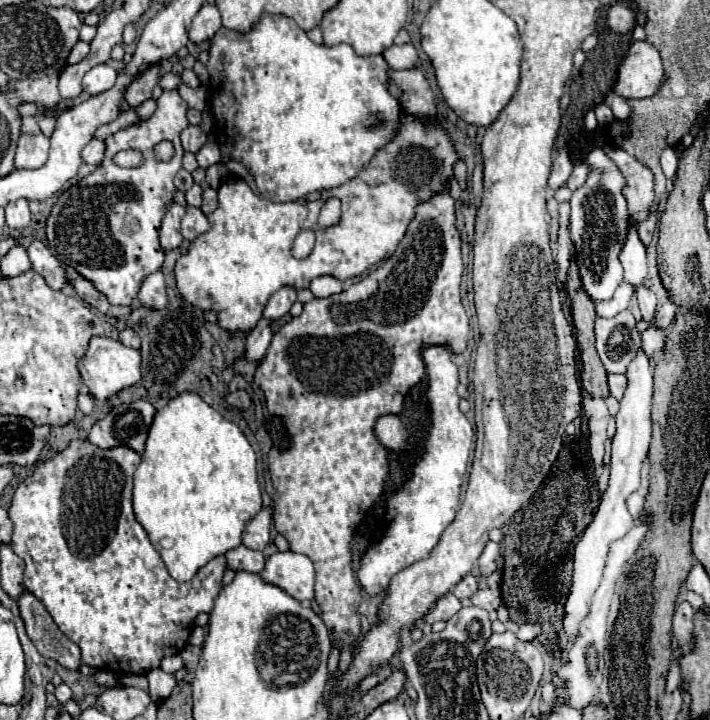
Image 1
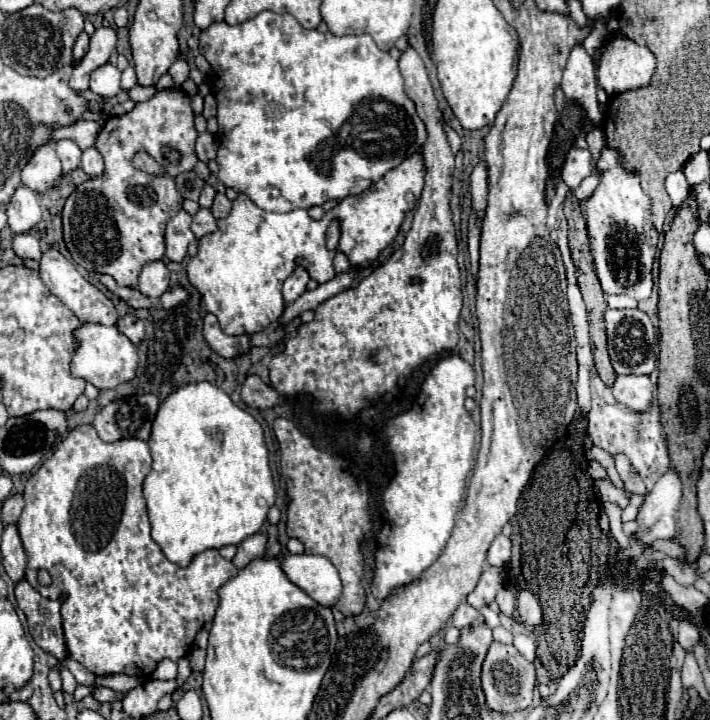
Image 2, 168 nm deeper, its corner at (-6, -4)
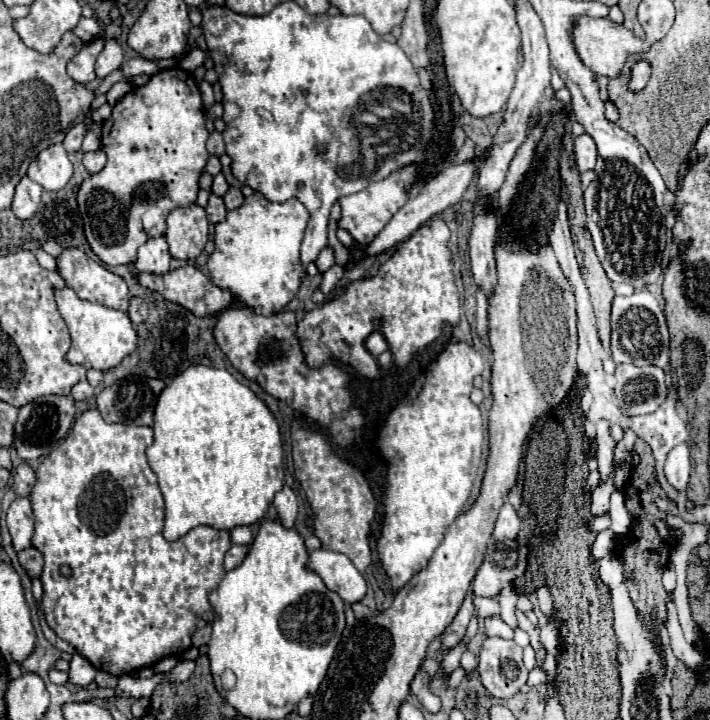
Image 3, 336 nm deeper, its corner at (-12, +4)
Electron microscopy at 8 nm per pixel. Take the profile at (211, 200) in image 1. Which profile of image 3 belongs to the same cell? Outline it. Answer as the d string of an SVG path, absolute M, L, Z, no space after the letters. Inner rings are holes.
M230 188L226 194L224 194L224 202L226 202L226 208L228 210L234 210L234 208L240 208L242 202L244 202L244 196L238 188Z

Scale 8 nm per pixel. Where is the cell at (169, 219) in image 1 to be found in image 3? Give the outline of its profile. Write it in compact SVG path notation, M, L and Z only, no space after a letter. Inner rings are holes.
M202 206L176 208L168 216L166 230L172 258L196 260L208 242L208 218Z

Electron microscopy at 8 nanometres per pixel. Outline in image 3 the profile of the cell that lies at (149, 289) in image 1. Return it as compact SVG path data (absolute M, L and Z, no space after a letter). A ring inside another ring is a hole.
M158 236L158 238L148 238L138 248L138 258L136 258L134 266L138 272L164 274L164 272L168 272L170 260L172 260L172 256L168 252L168 242L164 236Z

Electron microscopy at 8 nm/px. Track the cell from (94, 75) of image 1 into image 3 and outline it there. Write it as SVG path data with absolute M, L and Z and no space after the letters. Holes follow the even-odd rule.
M106 38L104 48L102 48L102 52L100 52L98 60L96 60L96 76L98 76L98 78L104 78L104 76L108 76L110 72L118 70L120 64L122 64L122 60L124 60L122 46L120 46L116 40Z

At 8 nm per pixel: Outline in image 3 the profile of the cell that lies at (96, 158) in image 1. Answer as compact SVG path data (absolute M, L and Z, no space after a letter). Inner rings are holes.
M102 150L86 152L86 154L84 154L84 168L86 168L90 174L100 172L104 166L106 166L106 154L104 154Z

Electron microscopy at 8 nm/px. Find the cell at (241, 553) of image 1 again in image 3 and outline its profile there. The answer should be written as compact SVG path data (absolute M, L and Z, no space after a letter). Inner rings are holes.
M236 526L230 532L230 540L232 540L232 544L244 544L244 546L248 546L254 540L254 536L252 536L252 532L250 532L248 526Z

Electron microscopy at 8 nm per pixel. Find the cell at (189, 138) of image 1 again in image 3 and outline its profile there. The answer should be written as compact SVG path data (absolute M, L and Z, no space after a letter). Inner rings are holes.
M212 132L212 134L210 134L210 138L208 138L206 148L208 148L208 152L210 152L210 154L214 154L214 156L222 156L222 154L226 152L222 134L220 134L220 132Z

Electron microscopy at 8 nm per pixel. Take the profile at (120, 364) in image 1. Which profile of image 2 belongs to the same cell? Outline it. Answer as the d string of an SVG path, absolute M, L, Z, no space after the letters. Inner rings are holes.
M82 324L78 328L80 346L72 360L72 376L80 376L86 382L94 384L98 390L112 390L122 382L130 382L136 376L138 368L138 350L126 336L118 332L116 326L102 326L102 324Z

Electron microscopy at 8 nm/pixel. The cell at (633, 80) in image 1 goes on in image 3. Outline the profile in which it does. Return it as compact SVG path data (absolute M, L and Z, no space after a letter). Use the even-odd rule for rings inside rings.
M590 16L576 18L576 22L572 26L572 42L574 42L574 48L580 56L580 60L584 62L584 66L588 66L594 74L608 76L608 78L614 78L620 74L620 70L630 54L644 52L650 48L650 44L646 40L638 40L622 24L616 24L610 18L590 18Z

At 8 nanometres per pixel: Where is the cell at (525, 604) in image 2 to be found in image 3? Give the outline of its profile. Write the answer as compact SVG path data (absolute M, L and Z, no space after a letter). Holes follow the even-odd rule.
M542 586L538 590L538 604L540 604L540 610L546 614L546 616L554 616L556 614L556 606L552 602L552 594L550 594L550 588L548 586Z

